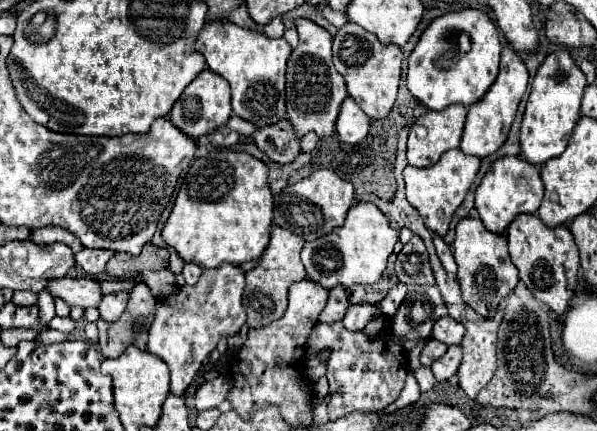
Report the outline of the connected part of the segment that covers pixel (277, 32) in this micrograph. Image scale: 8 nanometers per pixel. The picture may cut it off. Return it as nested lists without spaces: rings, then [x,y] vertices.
[[[276,17],[276,19],[272,19],[270,23],[266,23],[266,25],[262,27],[262,31],[264,31],[268,37],[282,37],[282,33],[284,33],[282,17]]]

